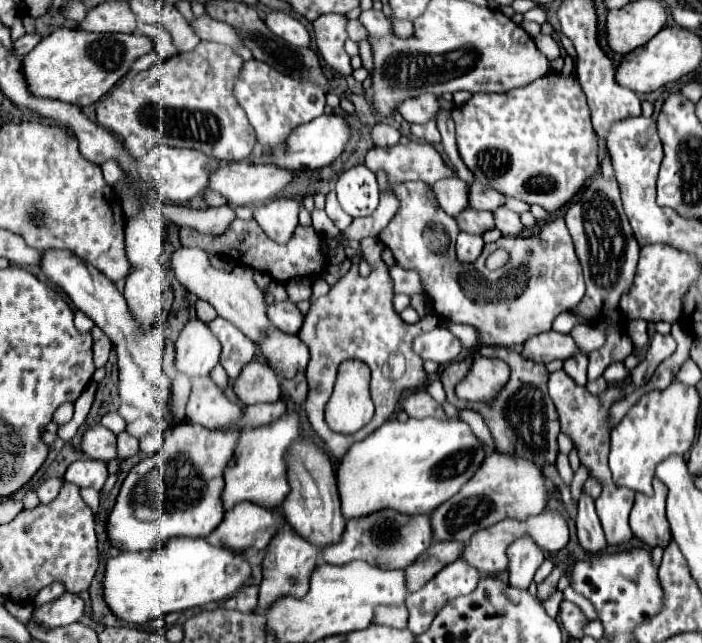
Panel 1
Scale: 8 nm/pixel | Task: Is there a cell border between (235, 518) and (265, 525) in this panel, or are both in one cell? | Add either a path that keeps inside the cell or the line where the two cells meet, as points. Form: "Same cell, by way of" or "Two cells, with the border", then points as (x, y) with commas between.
Same cell, by way of (250, 517)

